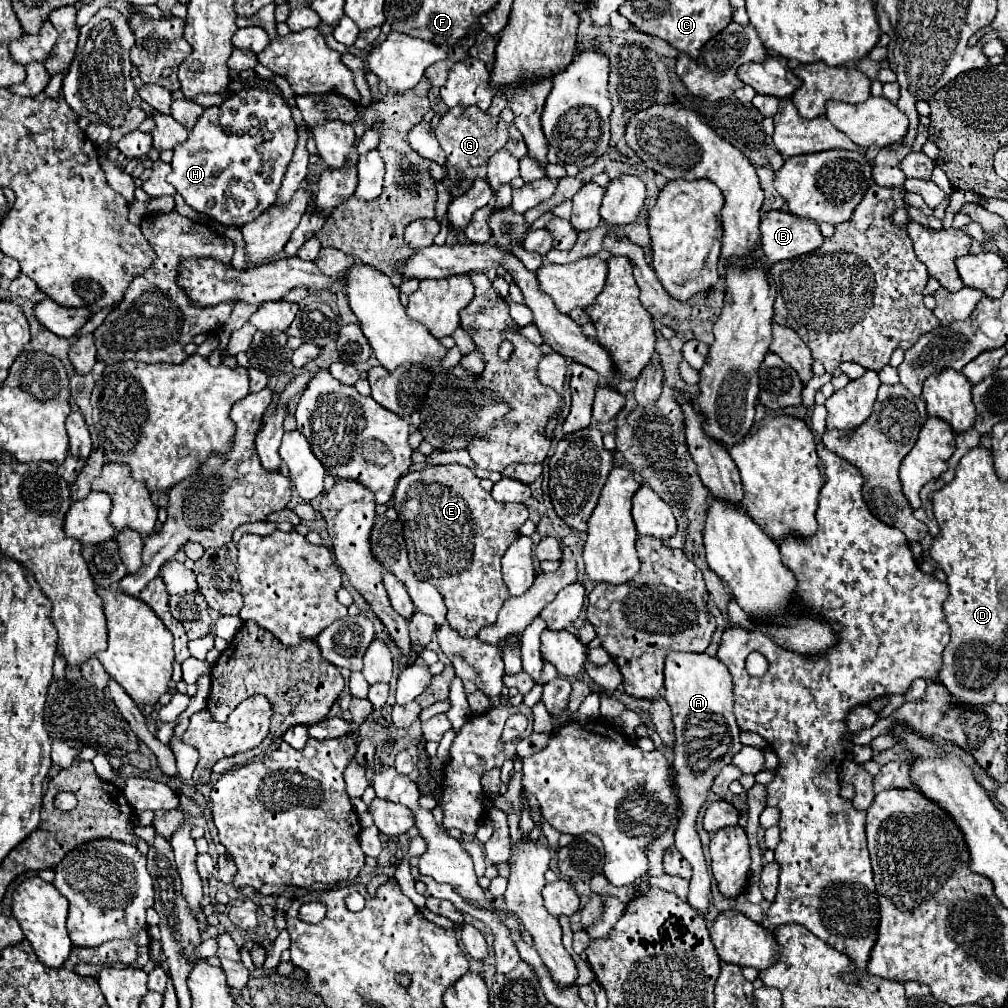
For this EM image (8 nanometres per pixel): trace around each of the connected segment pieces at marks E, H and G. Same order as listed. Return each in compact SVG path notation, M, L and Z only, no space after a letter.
M458 464L408 472L400 478L392 504L404 526L404 540L414 574L424 582L430 582L444 596L444 602L448 604L450 628L464 638L476 636L482 626L496 620L502 604L510 598L510 592L502 580L500 560L512 540L516 540L520 526L528 520L526 506L496 502L490 492L482 490L480 478L476 478L466 466Z
M260 88L240 90L232 98L224 100L220 106L206 108L196 122L196 128L190 130L188 140L174 148L174 156L170 162L172 172L168 174L168 182L194 210L208 214L224 226L242 228L274 204L286 168L292 162L296 142L298 132L292 120L292 110L280 96Z
M452 108L442 116L436 128L436 140L446 152L448 190L452 196L462 196L472 188L476 178L486 178L486 164L490 156L502 150L508 142L508 124L500 116L492 118L478 108Z

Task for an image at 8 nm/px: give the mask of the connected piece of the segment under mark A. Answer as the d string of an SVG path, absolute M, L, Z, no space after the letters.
M670 652L666 656L666 668L664 668L664 700L670 704L672 708L672 720L676 726L676 746L674 746L674 770L676 770L676 788L678 788L678 798L682 804L682 814L680 816L680 824L678 830L674 834L676 838L676 848L682 852L682 856L692 864L694 868L694 876L690 880L690 896L688 896L688 904L698 910L700 914L706 914L710 908L710 874L706 868L706 860L702 854L702 846L700 846L700 838L696 834L696 814L700 810L700 806L704 804L708 792L710 792L710 784L716 778L716 774L720 772L722 766L726 766L732 760L732 754L736 754L742 744L738 738L738 724L732 716L732 706L734 706L734 690L732 690L734 682L732 682L732 674L726 668L726 664L718 658L712 658L708 654L698 654L698 652Z

